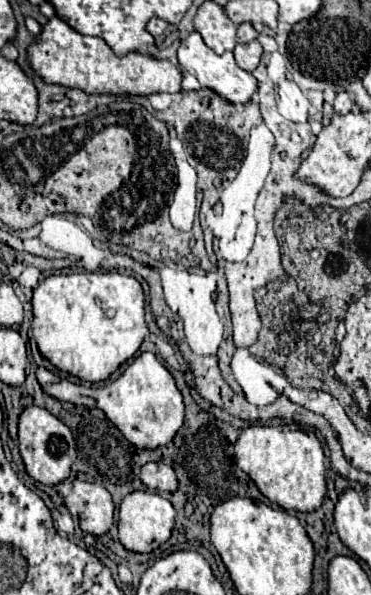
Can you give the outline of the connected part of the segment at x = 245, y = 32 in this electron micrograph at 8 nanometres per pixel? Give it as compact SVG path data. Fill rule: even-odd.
M250 23L238 25L238 33L236 33L236 41L238 43L248 43L248 41L252 41L256 37L258 37L258 33L256 33L256 29Z

